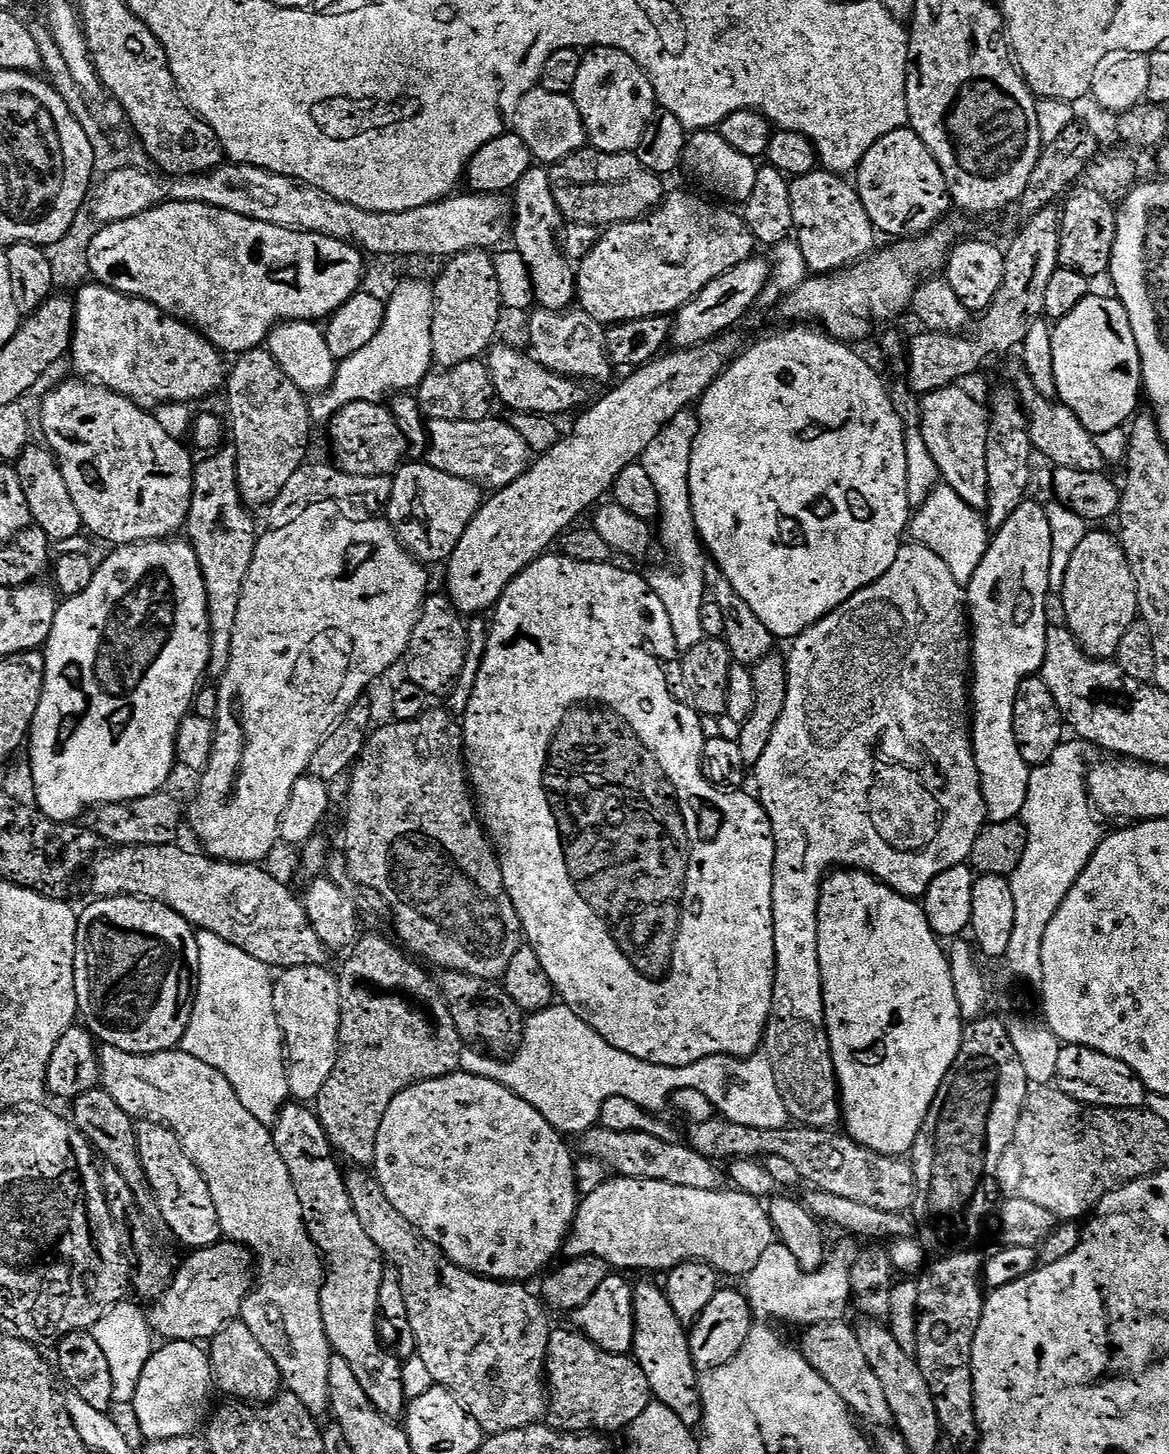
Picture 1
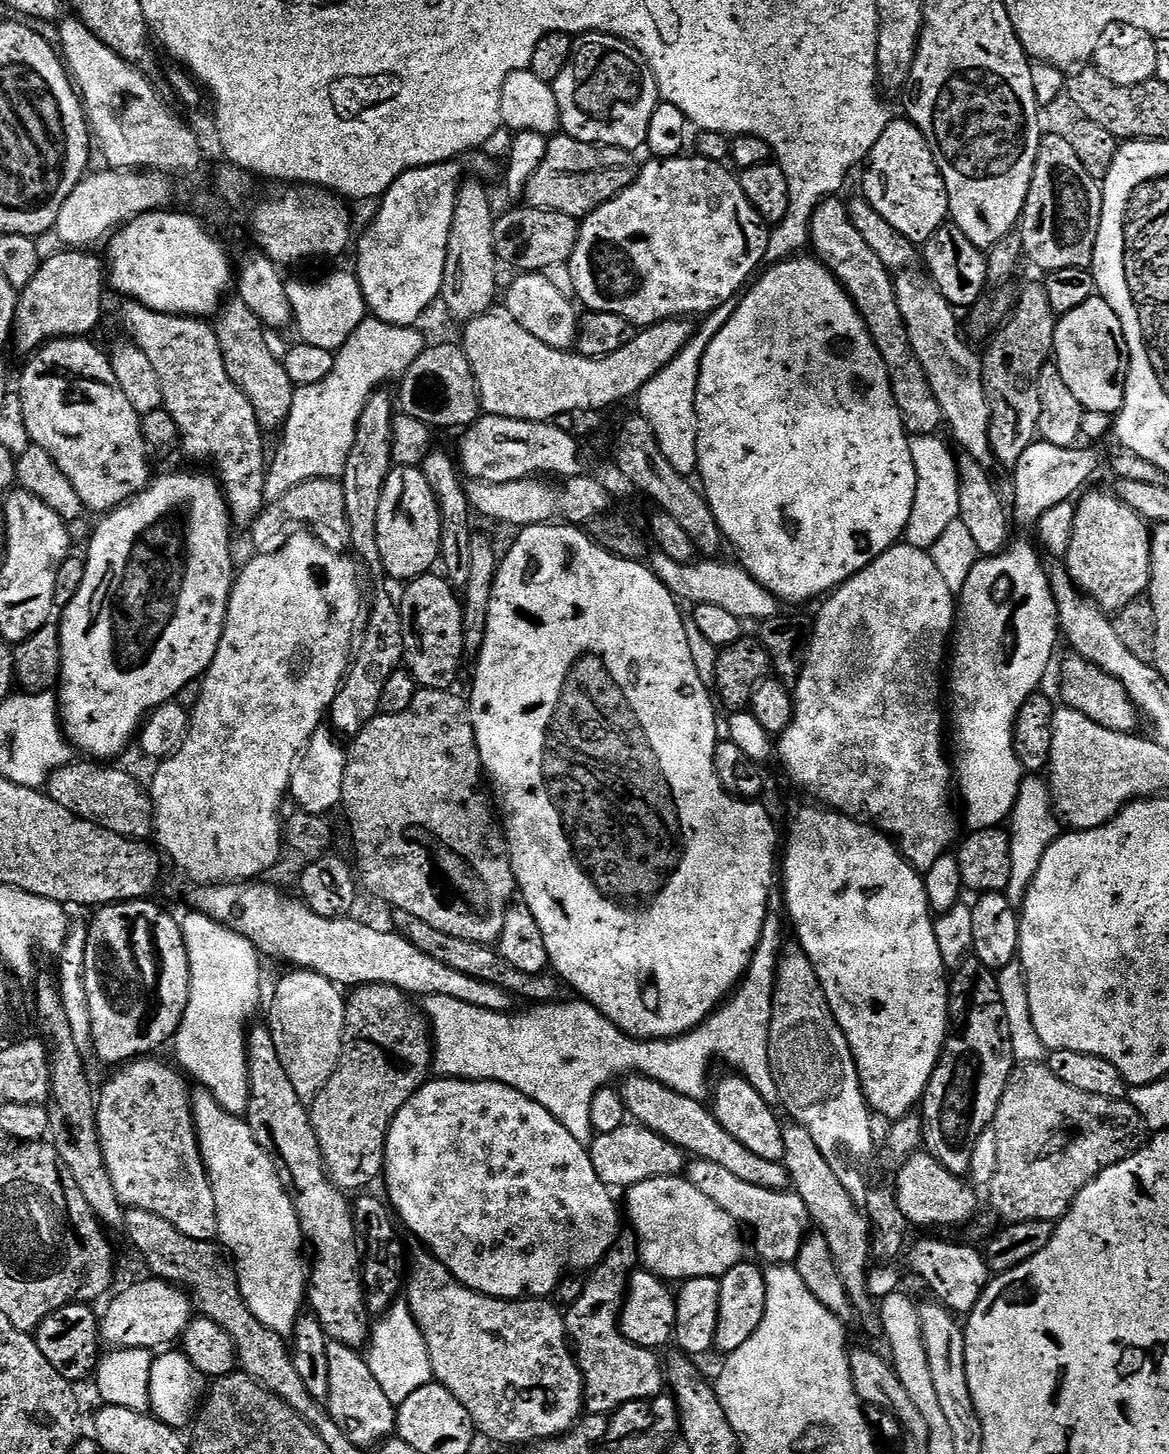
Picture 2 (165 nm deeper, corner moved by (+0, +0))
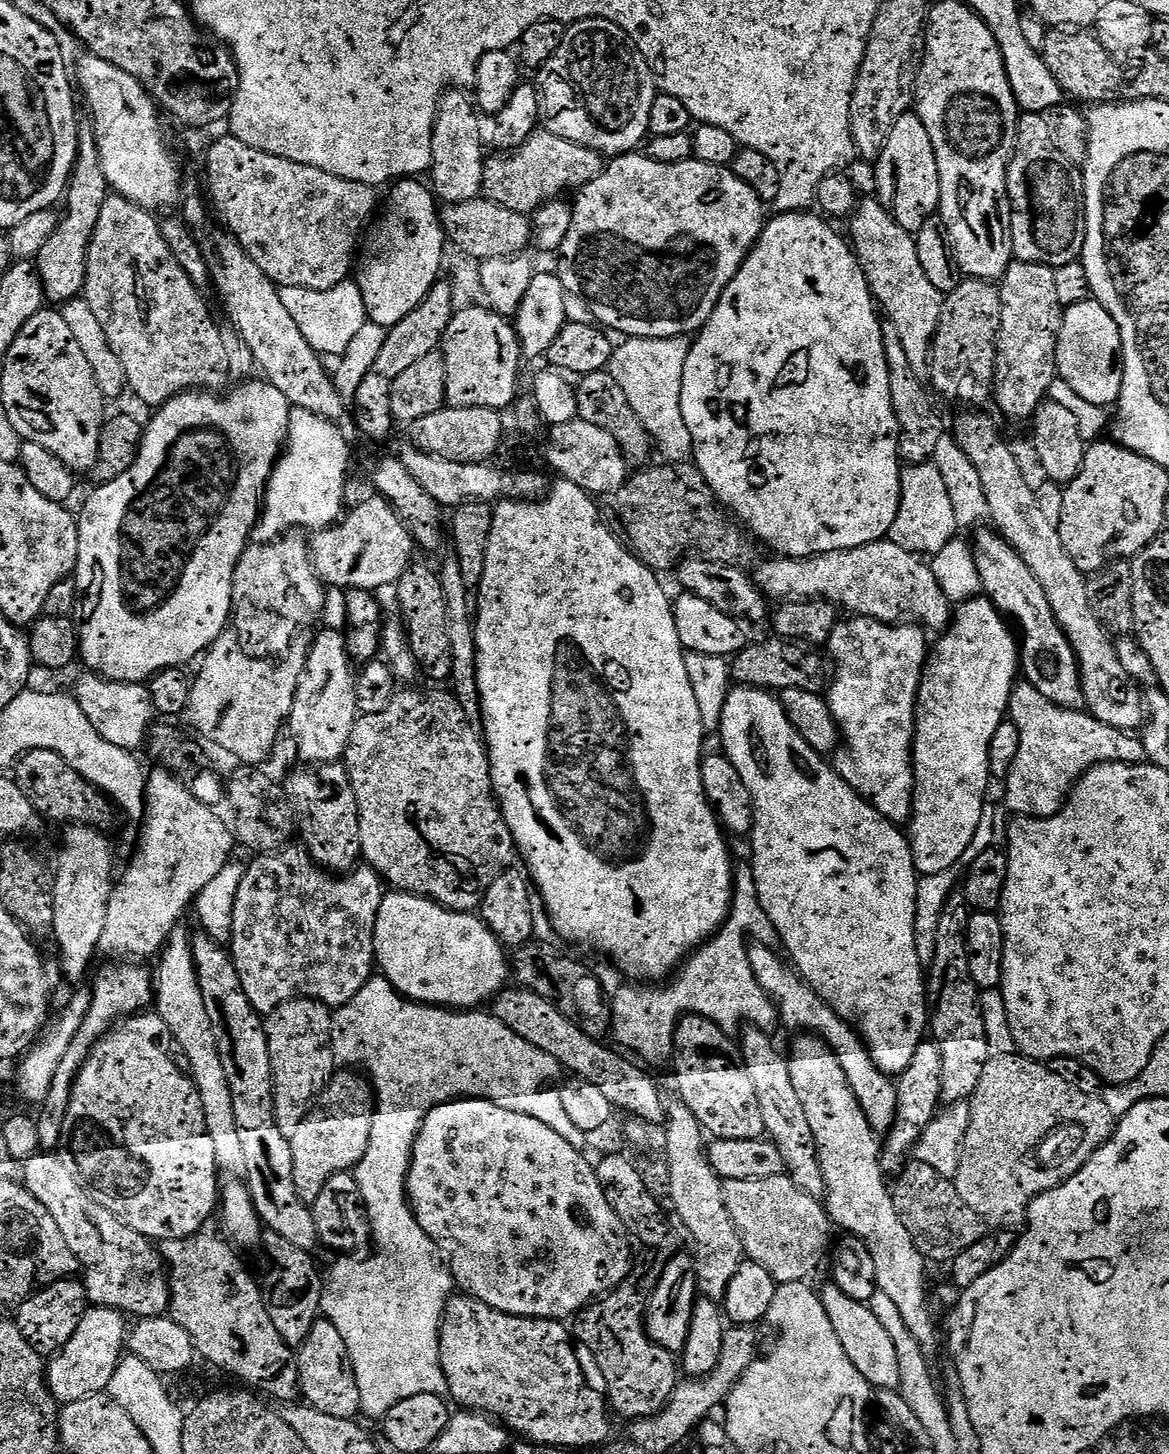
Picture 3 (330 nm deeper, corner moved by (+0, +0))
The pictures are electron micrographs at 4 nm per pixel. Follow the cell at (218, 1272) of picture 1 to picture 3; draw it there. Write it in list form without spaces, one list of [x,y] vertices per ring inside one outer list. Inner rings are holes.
[[[85,1307],[70,1342],[66,1342],[47,1361],[46,1379],[52,1396],[61,1405],[65,1405],[107,1393],[110,1378],[114,1378],[114,1370],[125,1355],[129,1331],[130,1324],[124,1313],[115,1312],[112,1308]]]

